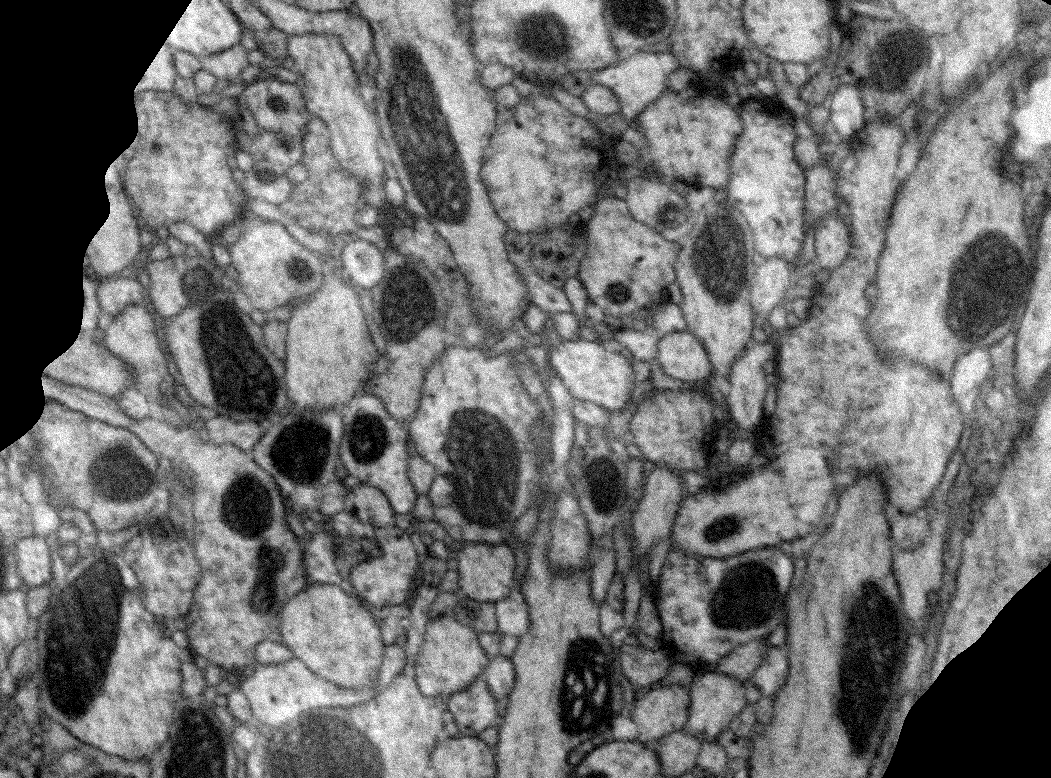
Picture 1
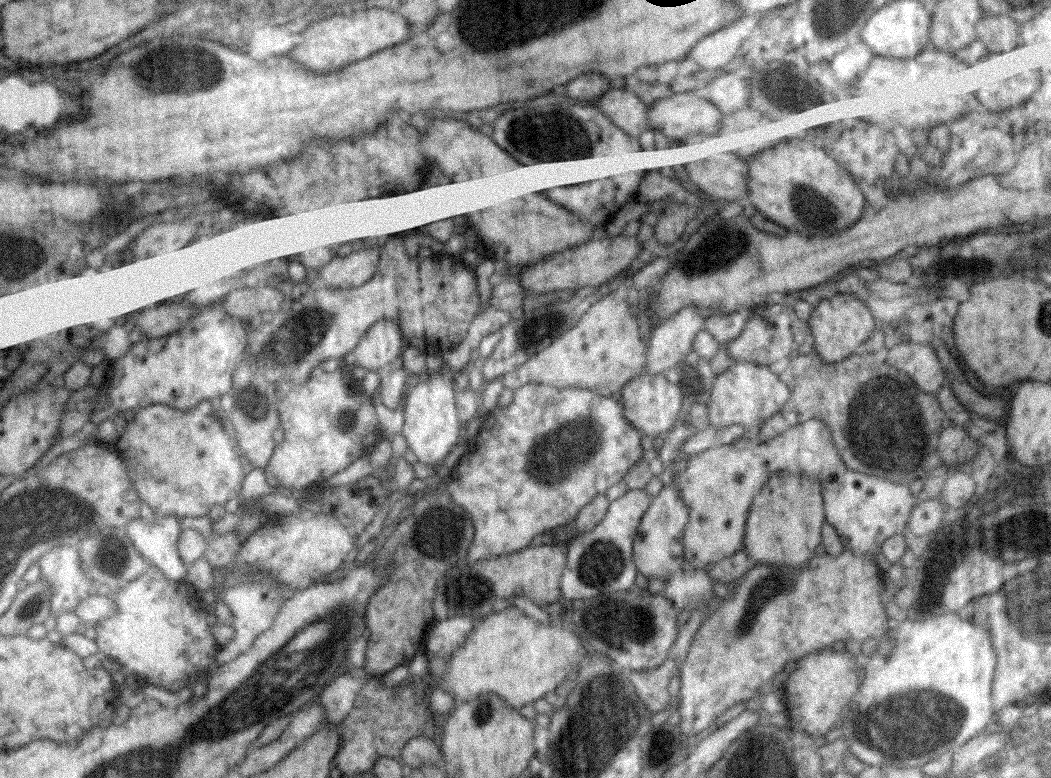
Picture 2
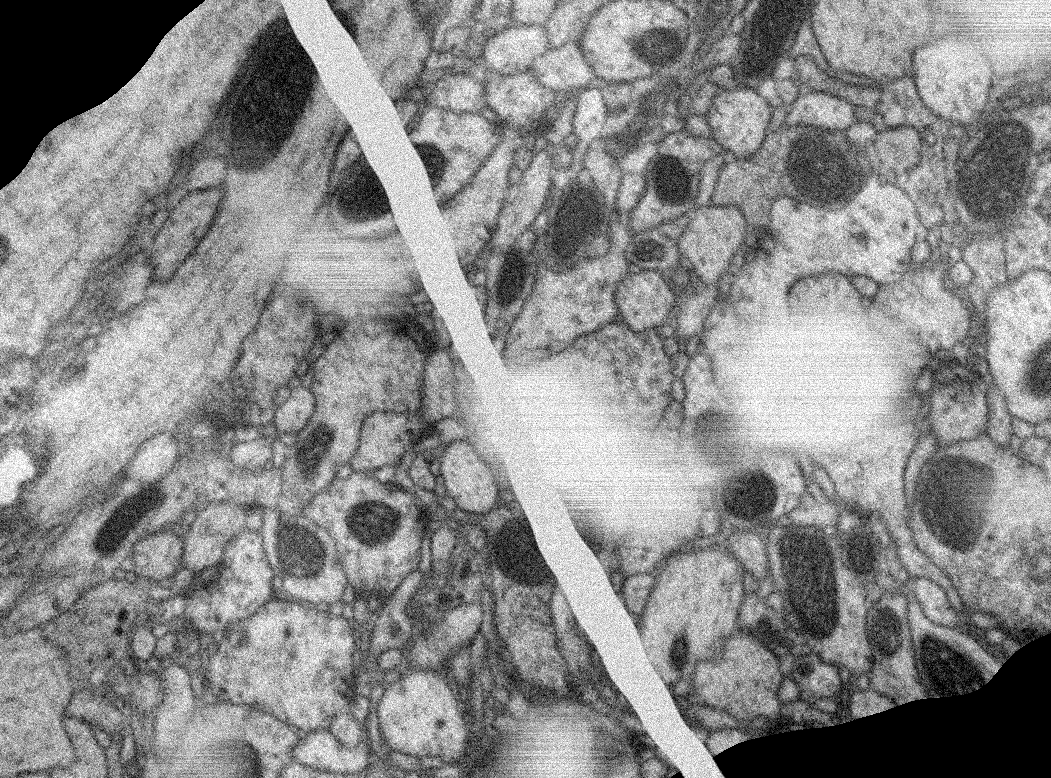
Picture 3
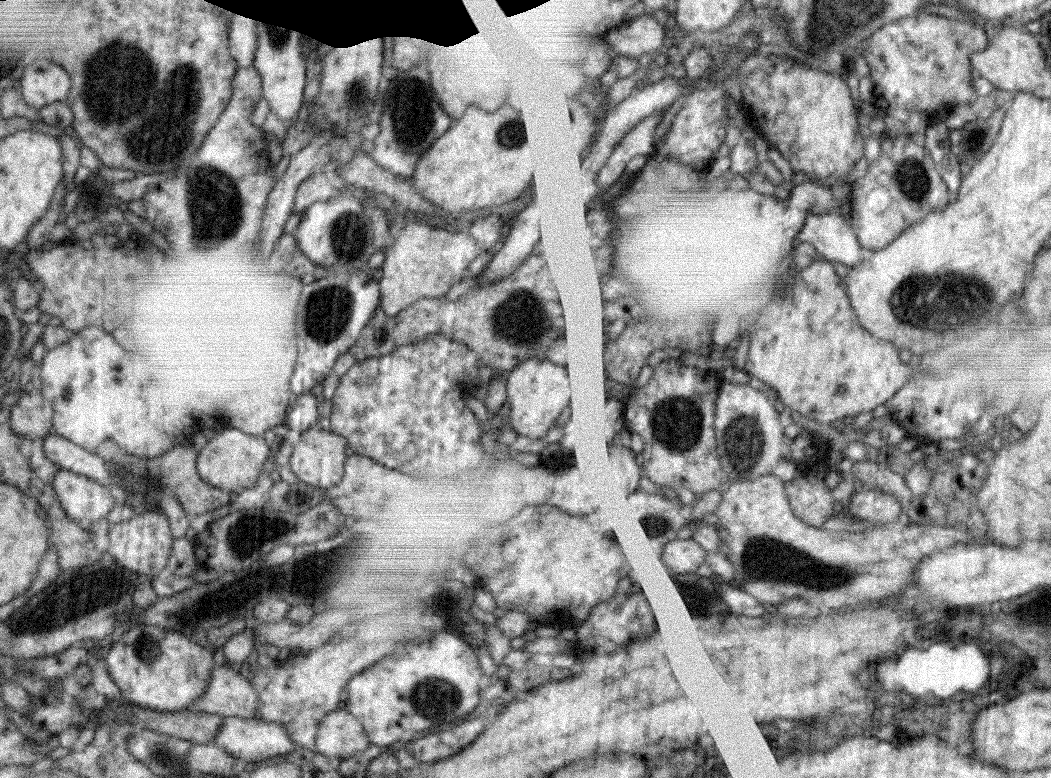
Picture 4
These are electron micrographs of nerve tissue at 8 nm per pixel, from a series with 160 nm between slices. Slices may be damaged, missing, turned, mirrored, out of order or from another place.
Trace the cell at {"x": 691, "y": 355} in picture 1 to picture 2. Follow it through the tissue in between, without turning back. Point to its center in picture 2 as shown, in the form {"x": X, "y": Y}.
{"x": 381, "y": 341}

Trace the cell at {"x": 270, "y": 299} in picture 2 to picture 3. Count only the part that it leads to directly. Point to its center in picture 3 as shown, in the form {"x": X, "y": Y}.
{"x": 216, "y": 524}

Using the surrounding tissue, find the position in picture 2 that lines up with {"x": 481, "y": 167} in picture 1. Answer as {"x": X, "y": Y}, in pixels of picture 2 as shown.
{"x": 302, "y": 597}

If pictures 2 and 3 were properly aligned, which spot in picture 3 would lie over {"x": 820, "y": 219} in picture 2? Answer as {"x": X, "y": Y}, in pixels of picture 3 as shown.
{"x": 647, "y": 54}

